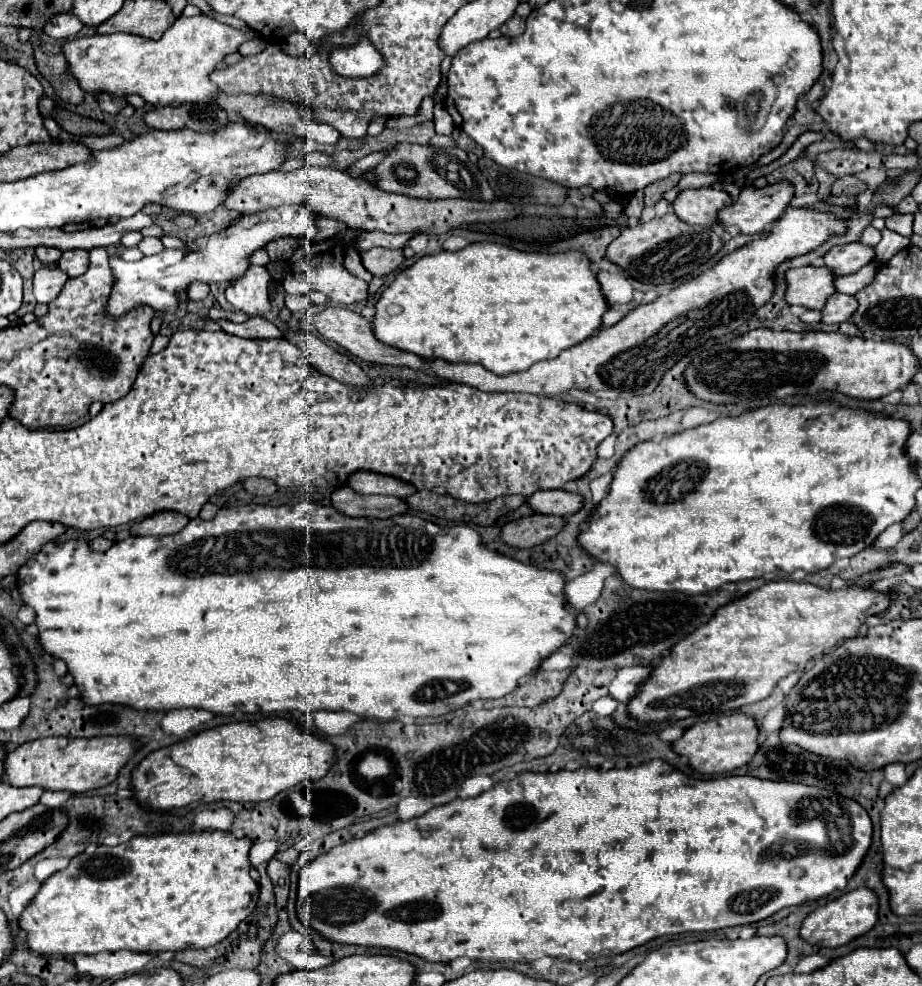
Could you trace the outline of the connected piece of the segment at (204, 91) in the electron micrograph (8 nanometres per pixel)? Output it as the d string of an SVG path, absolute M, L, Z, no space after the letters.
M200 14L192 18L180 16L158 42L144 36L116 32L110 36L70 40L64 46L64 56L72 76L86 92L110 92L116 96L140 94L152 106L206 102L217 108L214 94L218 92L218 86L214 86L210 74L224 56L238 52L242 42L246 42L244 32Z

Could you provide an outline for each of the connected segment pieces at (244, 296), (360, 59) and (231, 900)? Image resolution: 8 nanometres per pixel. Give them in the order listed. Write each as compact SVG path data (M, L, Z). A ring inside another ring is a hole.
M250 266L238 280L226 288L226 300L232 308L250 316L262 316L270 310L268 302L268 270L262 266Z
M368 36L358 38L350 48L332 48L328 62L334 74L344 78L370 78L386 66L386 58L374 50Z
M180 832L180 834L160 834L160 836L134 836L130 842L118 846L88 846L84 854L78 854L70 860L70 864L56 872L52 878L44 882L32 904L24 910L20 918L20 928L28 932L28 946L32 952L38 954L60 954L60 956L74 956L74 954L98 954L98 952L118 952L118 950L134 950L134 952L162 952L162 950L186 950L186 948L210 948L230 936L240 922L244 922L256 908L256 900L260 894L258 882L250 876L250 838L236 838L232 832Z

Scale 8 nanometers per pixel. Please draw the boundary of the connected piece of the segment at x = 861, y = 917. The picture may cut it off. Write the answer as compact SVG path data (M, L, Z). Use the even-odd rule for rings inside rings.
M856 888L852 892L842 894L840 898L832 900L830 904L820 906L812 914L808 914L802 922L800 934L810 944L818 944L818 946L826 946L826 948L838 948L838 946L844 946L850 940L870 932L878 922L878 910L880 910L878 894L870 888Z

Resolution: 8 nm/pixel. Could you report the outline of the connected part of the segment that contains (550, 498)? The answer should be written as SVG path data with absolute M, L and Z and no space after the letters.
M542 490L528 498L528 504L542 514L554 516L570 516L584 508L582 494L566 492L566 490Z

